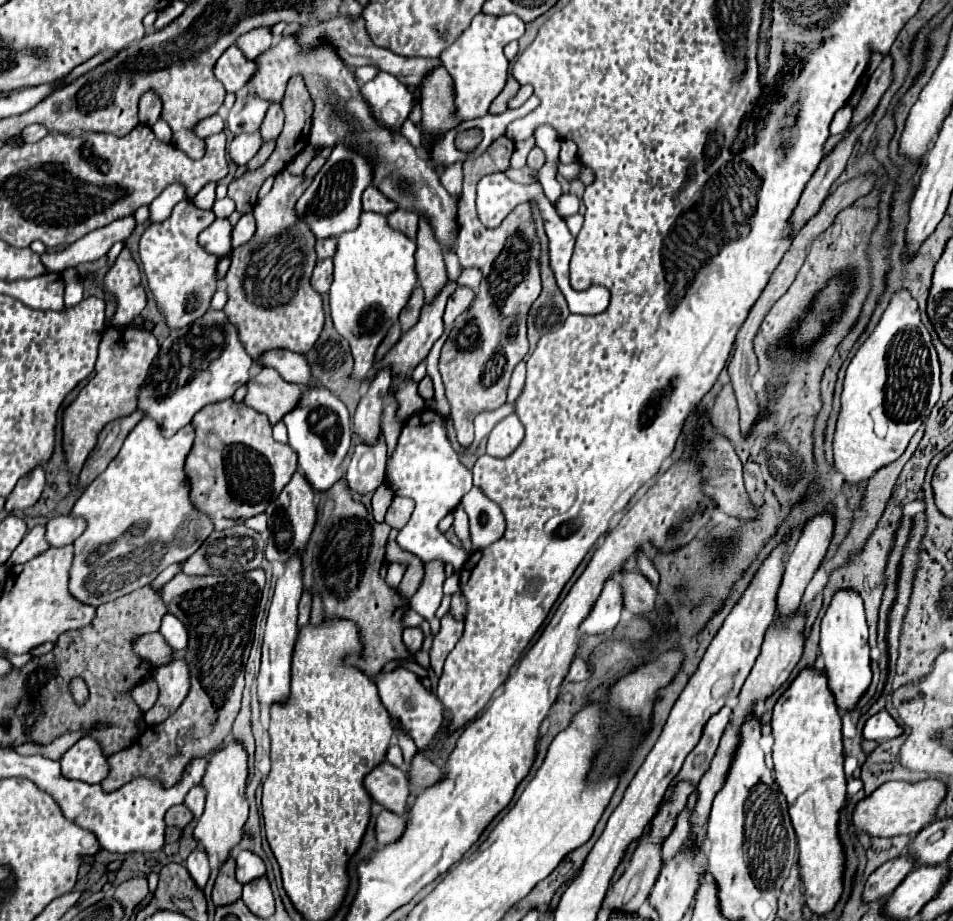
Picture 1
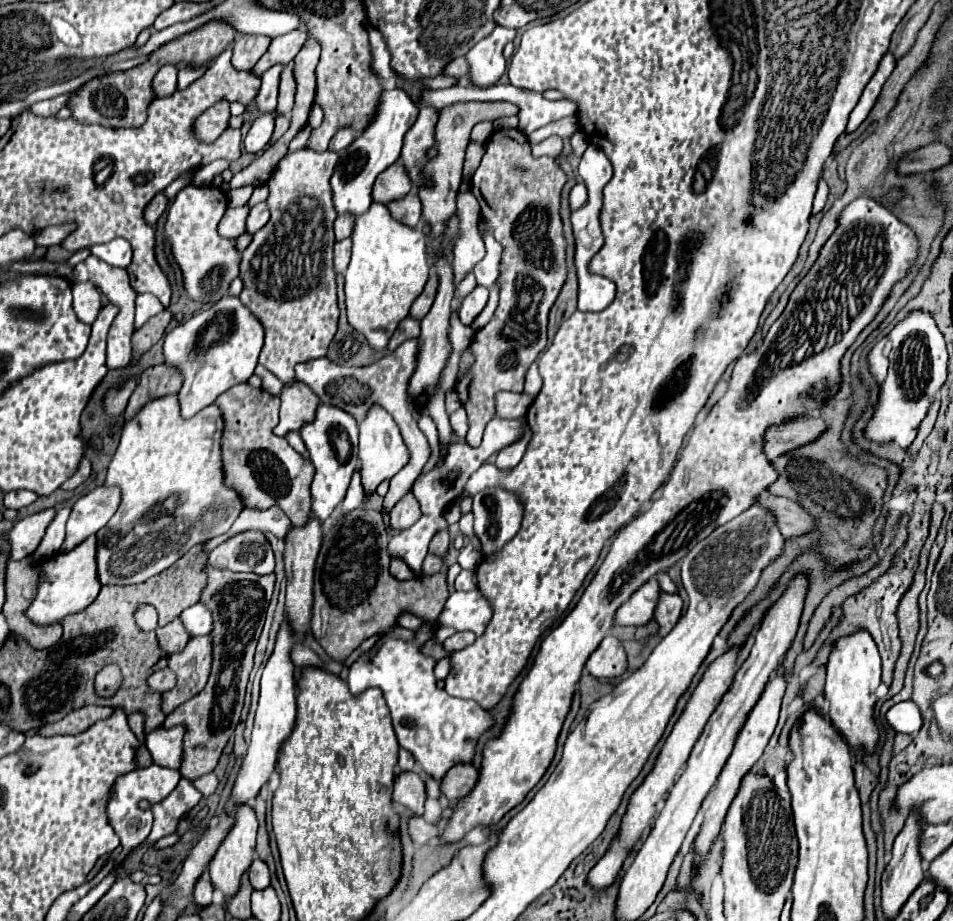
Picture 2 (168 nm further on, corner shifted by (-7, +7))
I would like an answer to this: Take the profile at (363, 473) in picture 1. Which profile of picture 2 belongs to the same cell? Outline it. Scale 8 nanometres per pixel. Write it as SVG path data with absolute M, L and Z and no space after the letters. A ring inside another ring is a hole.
M357 469L355 475L351 477L351 485L349 485L349 489L347 489L347 495L345 495L343 503L339 505L339 515L345 515L345 513L353 511L353 509L359 507L359 505L363 503L363 499L365 499L365 489L361 489L361 475L359 475L359 473L361 473L361 471Z

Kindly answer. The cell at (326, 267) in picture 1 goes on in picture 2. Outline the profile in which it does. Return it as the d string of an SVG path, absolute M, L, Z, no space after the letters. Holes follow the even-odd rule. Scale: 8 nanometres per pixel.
M347 237L347 239L335 243L333 265L335 265L335 273L337 273L337 275L341 275L341 273L347 269L349 259L351 259L351 237Z

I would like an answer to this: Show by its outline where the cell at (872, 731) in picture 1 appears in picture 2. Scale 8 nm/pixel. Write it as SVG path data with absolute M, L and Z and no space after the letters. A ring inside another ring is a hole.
M901 701L887 711L887 723L899 733L915 733L921 729L921 713L913 701Z

